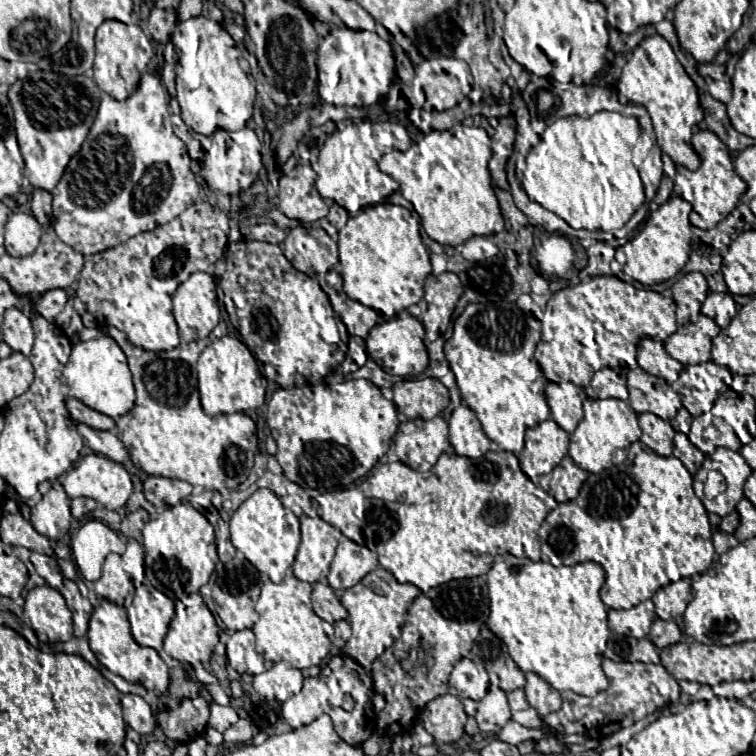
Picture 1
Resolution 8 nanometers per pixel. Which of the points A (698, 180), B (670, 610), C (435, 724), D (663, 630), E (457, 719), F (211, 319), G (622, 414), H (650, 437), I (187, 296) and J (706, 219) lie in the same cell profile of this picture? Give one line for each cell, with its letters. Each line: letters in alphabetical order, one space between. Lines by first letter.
A J
B
C E
D
F I
G
H

